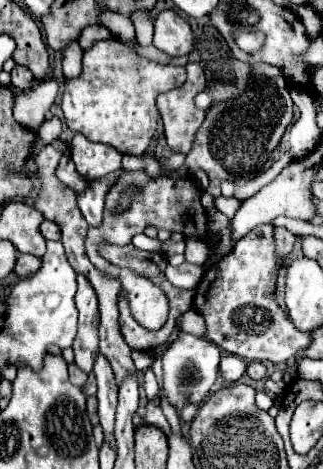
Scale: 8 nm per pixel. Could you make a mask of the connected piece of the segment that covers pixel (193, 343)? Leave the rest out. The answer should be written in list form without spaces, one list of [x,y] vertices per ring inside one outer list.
[[[179,332],[177,340],[173,340],[161,354],[161,364],[163,364],[163,386],[161,386],[163,394],[167,402],[177,412],[181,412],[187,404],[199,406],[211,394],[211,386],[215,384],[219,374],[219,346],[215,346],[215,342],[207,338]]]

